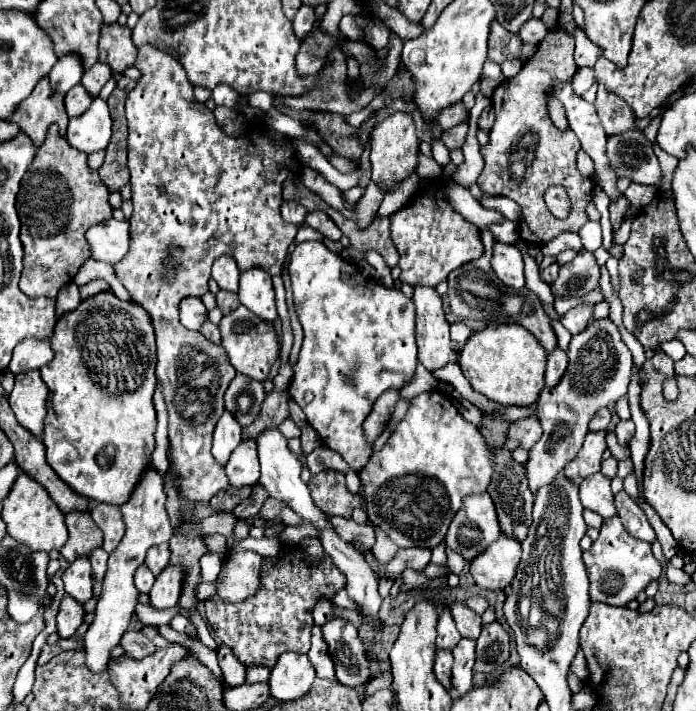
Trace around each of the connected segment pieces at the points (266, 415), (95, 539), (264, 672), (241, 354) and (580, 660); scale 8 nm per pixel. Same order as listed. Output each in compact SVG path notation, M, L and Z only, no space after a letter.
M271 392L263 400L261 412L255 418L255 422L243 428L243 436L249 436L249 434L259 436L259 432L263 432L265 428L277 426L277 422L283 422L287 416L289 416L289 406L287 406L285 392Z
M69 512L67 516L69 540L67 546L61 548L61 554L67 562L73 562L77 556L87 556L93 546L103 544L103 532L93 524L89 512Z
M255 664L253 668L247 668L247 682L249 682L249 684L255 684L255 682L269 680L269 674L271 674L269 668L261 668L261 666Z
M239 306L237 310L233 310L231 314L225 314L221 324L221 336L223 342L221 346L225 348L229 362L233 364L233 368L253 380L263 382L269 376L271 366L277 362L279 358L279 348L281 348L281 340L275 332L275 324L269 324L267 320L261 320L257 316L253 316L253 312L249 312L249 308Z
M581 648L577 650L577 656L573 658L573 664L571 664L571 672L573 674L577 674L581 680L585 680L585 676L587 676L587 672L585 672L587 668L585 668L585 656L583 656L583 652L581 652Z

